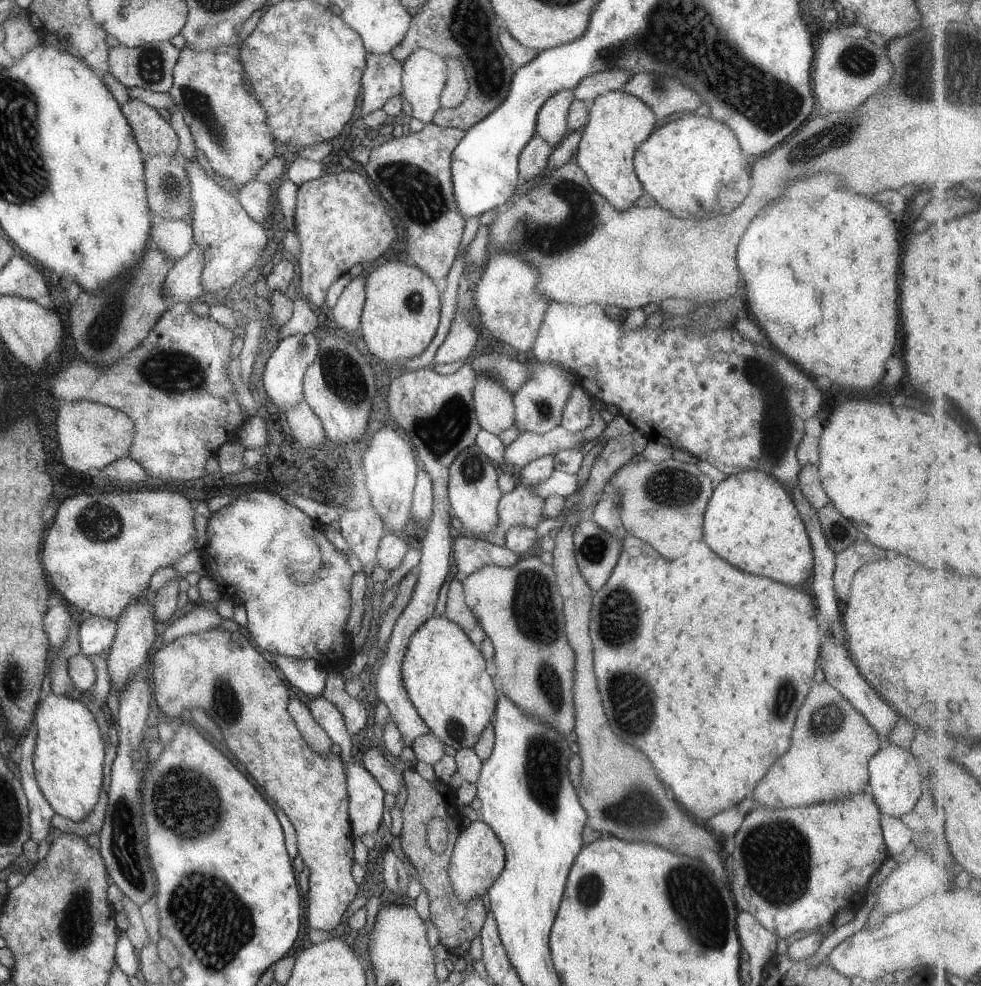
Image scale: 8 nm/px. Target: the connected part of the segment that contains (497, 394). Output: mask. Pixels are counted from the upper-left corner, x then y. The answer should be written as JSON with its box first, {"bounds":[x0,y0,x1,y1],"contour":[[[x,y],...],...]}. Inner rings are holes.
{"bounds":[472,374,514,436],"contour":[[[475,374],[472,402],[475,418],[484,431],[497,436],[514,424],[513,395],[495,380]]]}

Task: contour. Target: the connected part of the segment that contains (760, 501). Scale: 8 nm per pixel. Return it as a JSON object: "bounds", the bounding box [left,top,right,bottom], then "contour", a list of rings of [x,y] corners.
{"bounds":[702,469,812,586],"contour":[[[760,469],[743,470],[714,485],[702,516],[702,539],[719,558],[753,576],[801,586],[812,573],[810,540],[794,502],[778,479]]]}

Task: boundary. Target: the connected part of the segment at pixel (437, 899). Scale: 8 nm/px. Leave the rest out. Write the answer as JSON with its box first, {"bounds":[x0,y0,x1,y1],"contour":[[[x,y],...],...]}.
{"bounds":[399,768,485,957],"contour":[[[414,768],[403,770],[402,780],[407,792],[405,802],[400,809],[402,828],[399,834],[399,845],[403,856],[411,864],[417,874],[418,881],[427,894],[429,903],[429,919],[438,932],[439,943],[445,946],[450,954],[461,957],[468,950],[471,940],[479,934],[485,920],[485,910],[480,898],[473,898],[467,902],[459,902],[447,874],[448,865],[445,858],[435,858],[435,852],[427,846],[425,830],[431,818],[445,820],[449,828],[447,842],[453,842],[459,834],[461,815],[455,804],[455,790],[444,785],[441,781],[426,781]]]}

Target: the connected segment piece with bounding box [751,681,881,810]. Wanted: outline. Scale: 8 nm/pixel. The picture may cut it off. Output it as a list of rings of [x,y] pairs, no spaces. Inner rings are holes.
[[[825,681],[814,682],[797,712],[789,750],[769,766],[753,789],[752,800],[783,810],[861,794],[868,791],[869,758],[880,746],[877,732],[836,688]]]

